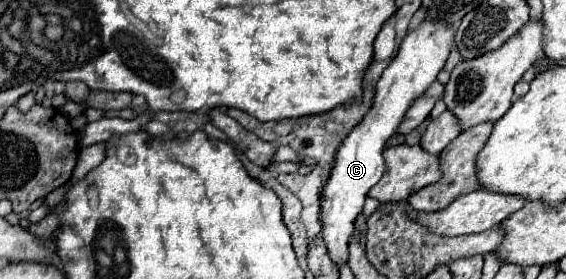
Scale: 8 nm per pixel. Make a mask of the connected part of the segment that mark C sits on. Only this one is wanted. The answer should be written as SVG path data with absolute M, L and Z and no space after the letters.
M422 21L412 33L408 33L400 43L398 55L384 69L376 85L372 107L366 111L362 121L350 131L346 141L342 141L340 149L336 151L332 175L326 185L322 203L322 223L324 223L322 237L334 263L348 259L348 241L350 235L354 233L354 219L364 207L368 189L376 181L380 181L384 173L382 151L386 147L386 141L398 131L398 125L400 121L404 121L404 115L410 109L412 101L416 101L422 93L426 93L426 89L436 81L436 75L442 71L448 59L452 41L454 41L452 29L444 23Z

